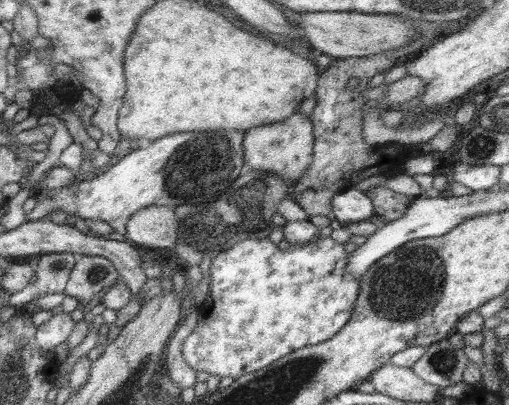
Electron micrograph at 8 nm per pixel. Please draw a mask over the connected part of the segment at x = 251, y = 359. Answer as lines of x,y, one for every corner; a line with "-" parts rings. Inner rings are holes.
317,237
314,241
308,242
301,246
290,246
286,250
279,250
276,243
271,242
268,238
263,239
247,239
239,241
232,245
229,249
219,252
211,260
210,268
207,272
210,274
210,284
208,296
196,307
198,311
198,318
195,327
191,333
184,339
181,353
185,364
193,371
205,372
209,376
218,376
219,378
228,377
235,379
242,377
247,373
252,373
261,370
263,367
273,364
279,357
283,357
293,350
308,346
317,345
322,341
328,340
338,332
338,329
343,327
345,321
348,320
352,307
357,297
358,279
346,271
346,259
348,254
342,245
333,244
332,240
328,238

